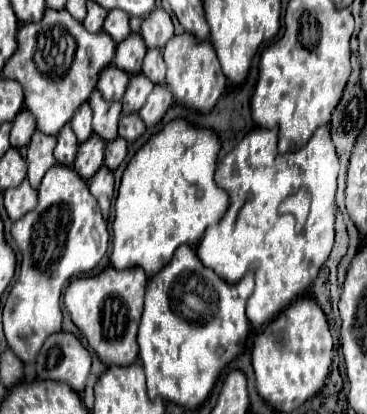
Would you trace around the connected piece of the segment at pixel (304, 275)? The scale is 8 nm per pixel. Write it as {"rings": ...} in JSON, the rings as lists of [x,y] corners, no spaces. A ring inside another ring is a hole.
{"rings":[[[328,126],[318,128],[310,142],[296,152],[280,154],[276,144],[278,128],[256,128],[222,158],[216,170],[216,182],[228,190],[230,208],[220,224],[210,226],[196,246],[204,266],[212,268],[226,282],[238,282],[254,268],[256,286],[248,298],[246,316],[256,328],[268,324],[290,304],[290,300],[312,286],[334,246],[338,156]],[[300,190],[310,194],[310,214],[304,226],[296,230],[294,216],[282,214],[278,208],[284,198],[290,198]]]}

